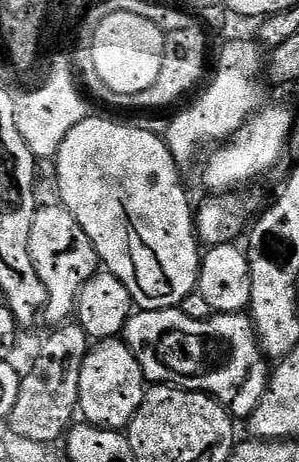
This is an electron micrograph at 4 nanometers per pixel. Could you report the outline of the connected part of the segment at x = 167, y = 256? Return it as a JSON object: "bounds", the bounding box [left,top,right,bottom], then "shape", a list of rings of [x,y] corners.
{"bounds":[53,117,201,311],"shape":[[[88,117],[71,130],[69,137],[65,137],[53,162],[53,179],[59,182],[58,202],[67,208],[77,225],[85,229],[99,254],[100,264],[110,274],[116,275],[125,289],[129,289],[131,302],[136,308],[145,311],[178,308],[185,297],[196,294],[201,262],[196,212],[179,176],[181,167],[159,135],[155,136],[143,127]]]}

